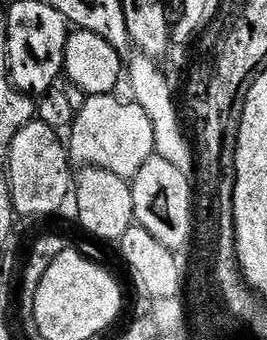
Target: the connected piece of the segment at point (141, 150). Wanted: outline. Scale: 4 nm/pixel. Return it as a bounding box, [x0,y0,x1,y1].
[70,93,158,181]

